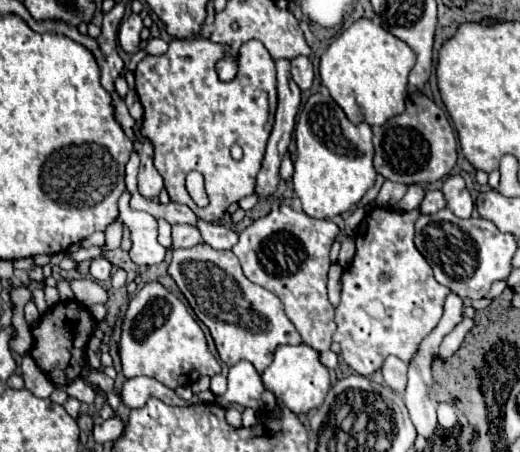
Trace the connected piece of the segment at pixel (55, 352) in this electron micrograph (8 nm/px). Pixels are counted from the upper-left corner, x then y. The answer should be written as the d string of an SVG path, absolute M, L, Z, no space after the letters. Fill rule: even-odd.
M78 300L58 302L48 312L44 312L36 324L30 326L34 346L30 356L34 358L40 372L56 386L66 386L74 382L84 366L84 350L94 332L94 318L86 306L80 306Z

